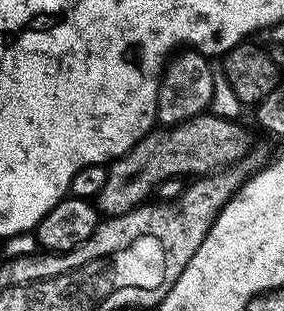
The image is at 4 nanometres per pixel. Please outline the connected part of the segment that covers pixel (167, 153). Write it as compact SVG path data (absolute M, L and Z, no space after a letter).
M202 113L175 126L163 125L160 131L146 132L124 155L110 160L105 185L97 196L98 210L107 217L124 215L148 202L167 179L202 177L236 164L246 156L243 154L251 145L251 135L235 122L239 121Z

